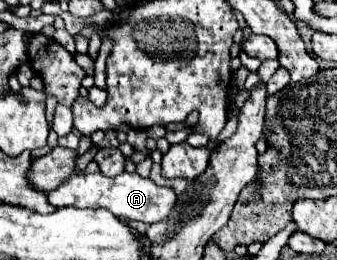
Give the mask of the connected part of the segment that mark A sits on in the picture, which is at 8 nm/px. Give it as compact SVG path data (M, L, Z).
M123 172L117 178L109 178L105 174L77 174L69 182L63 182L57 190L49 192L49 202L53 206L75 206L75 208L107 208L117 218L137 220L145 224L161 222L171 216L177 206L177 194L173 188L157 186L149 178L139 176L137 172Z

